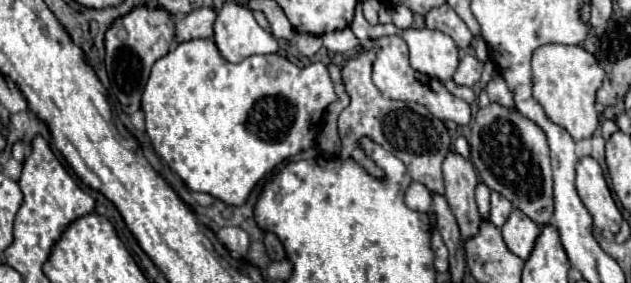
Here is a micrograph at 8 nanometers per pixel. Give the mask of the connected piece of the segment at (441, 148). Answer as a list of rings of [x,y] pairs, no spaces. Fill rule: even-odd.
[[[364,51],[342,67],[342,79],[346,85],[346,93],[350,95],[350,105],[338,117],[338,133],[342,141],[340,157],[342,159],[352,157],[352,149],[360,149],[358,143],[366,135],[378,145],[382,145],[384,149],[388,149],[392,155],[396,155],[408,167],[412,181],[426,185],[434,193],[442,193],[444,185],[442,185],[440,167],[446,153],[450,151],[450,135],[444,123],[432,113],[428,113],[424,105],[384,99],[370,79],[372,61],[374,61],[374,53]]]

